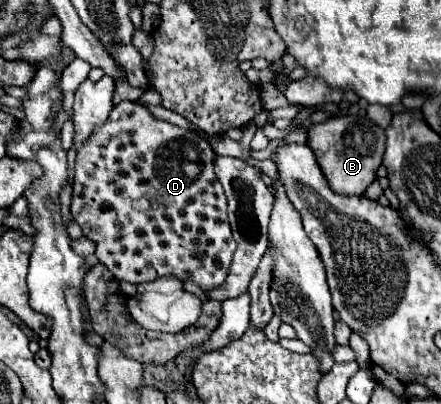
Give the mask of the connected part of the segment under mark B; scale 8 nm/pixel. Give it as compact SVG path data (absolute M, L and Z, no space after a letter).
M334 116L334 118L326 120L324 124L312 124L308 128L308 146L314 152L330 188L334 188L334 192L344 194L344 196L360 196L376 180L376 170L382 164L382 156L384 156L386 134L368 116Z

